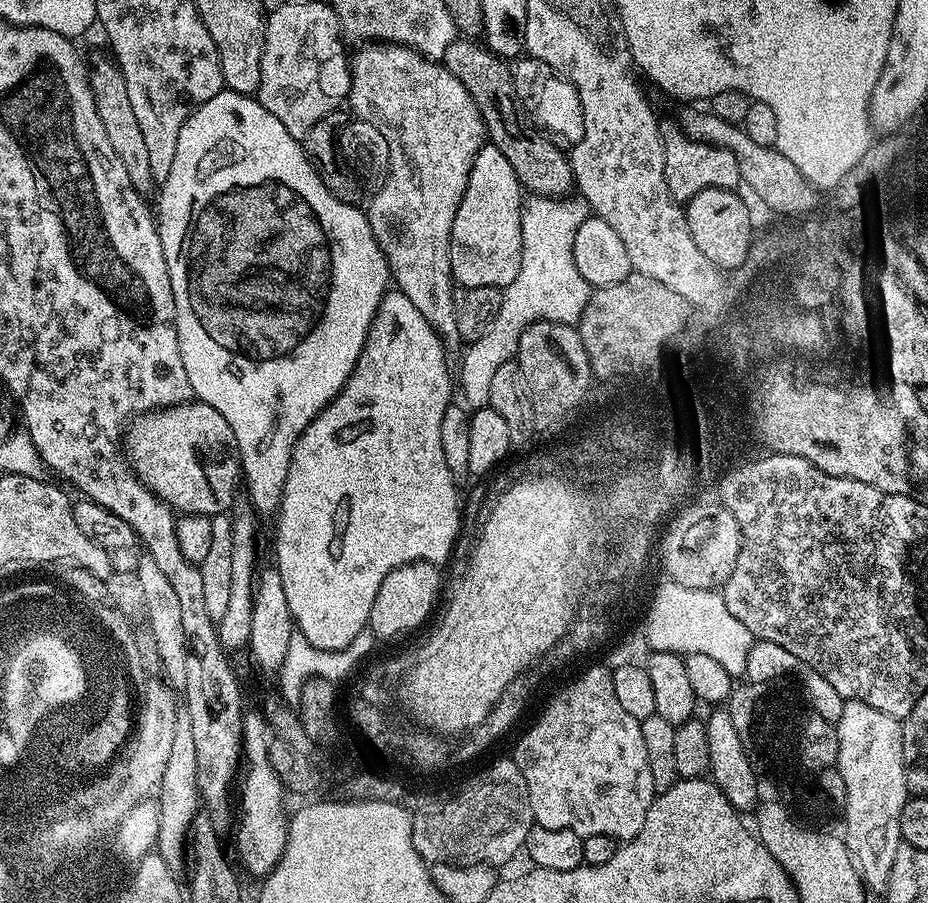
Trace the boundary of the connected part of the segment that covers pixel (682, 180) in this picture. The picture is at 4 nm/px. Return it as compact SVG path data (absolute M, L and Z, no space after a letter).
M675 119L660 120L660 137L662 138L666 186L677 202L690 201L694 198L694 194L702 190L711 188L736 190L741 187L738 158L730 150L690 139Z

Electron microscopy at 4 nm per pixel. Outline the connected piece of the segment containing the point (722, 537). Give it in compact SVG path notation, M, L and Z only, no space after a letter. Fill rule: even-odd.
M713 502L713 504L692 504L689 508L684 508L672 521L668 524L668 529L664 532L658 540L658 548L660 544L660 560L664 563L667 579L678 582L682 586L690 586L691 588L710 588L713 590L719 589L724 585L727 580L732 579L732 571L734 570L734 562L738 562L738 554L740 553L740 527L734 522L734 516L730 514L730 510L726 510L723 504L719 502Z

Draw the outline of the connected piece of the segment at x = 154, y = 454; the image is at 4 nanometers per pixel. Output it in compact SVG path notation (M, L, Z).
M199 402L175 404L169 408L157 408L154 412L143 412L131 424L132 429L129 432L127 429L123 437L122 451L136 477L155 496L167 502L168 507L177 513L189 516L211 518L223 516L229 511L228 507L236 500L236 487L241 487L242 484L242 469L239 459L230 451L230 444L225 436L230 433L230 422L226 422L226 418L222 418L222 414L214 410L214 406Z

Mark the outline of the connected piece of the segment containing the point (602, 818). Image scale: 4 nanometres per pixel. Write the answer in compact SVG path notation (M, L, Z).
M606 667L588 668L573 684L568 684L548 705L544 708L544 713L537 719L531 721L532 732L521 731L518 738L520 741L514 744L516 750L516 765L518 770L522 770L522 778L526 778L526 790L530 798L530 810L532 819L541 828L550 830L574 830L574 834L582 837L590 835L612 836L617 842L627 842L642 830L646 822L646 810L650 810L654 797L657 795L654 786L654 778L650 778L650 758L646 758L646 742L642 739L640 721L635 720L622 706L618 706L618 698L614 698L614 686L612 685L612 673Z

